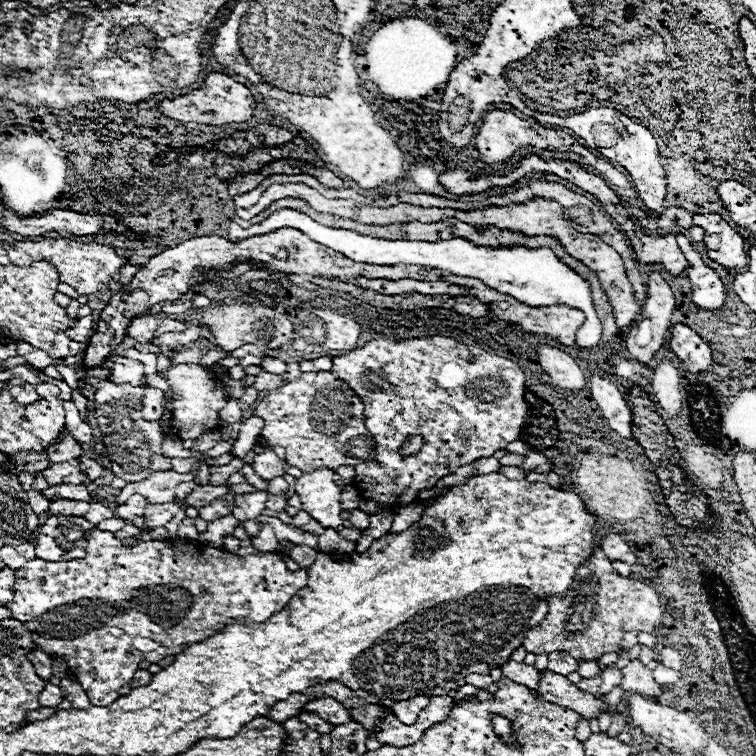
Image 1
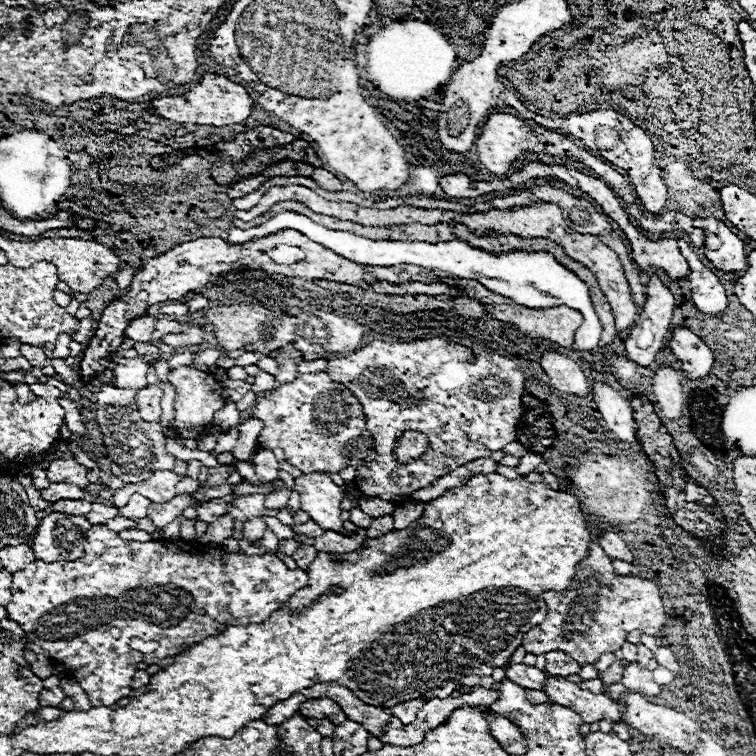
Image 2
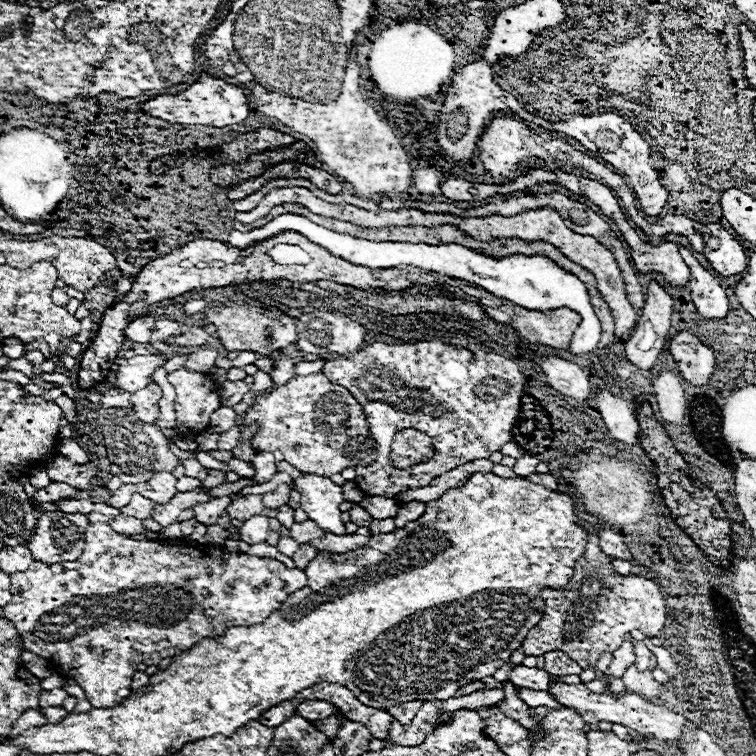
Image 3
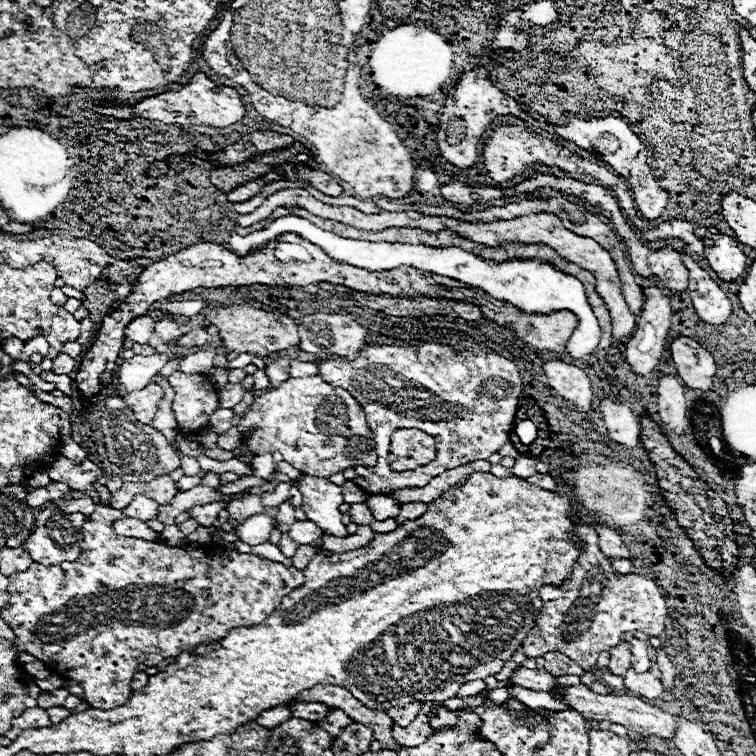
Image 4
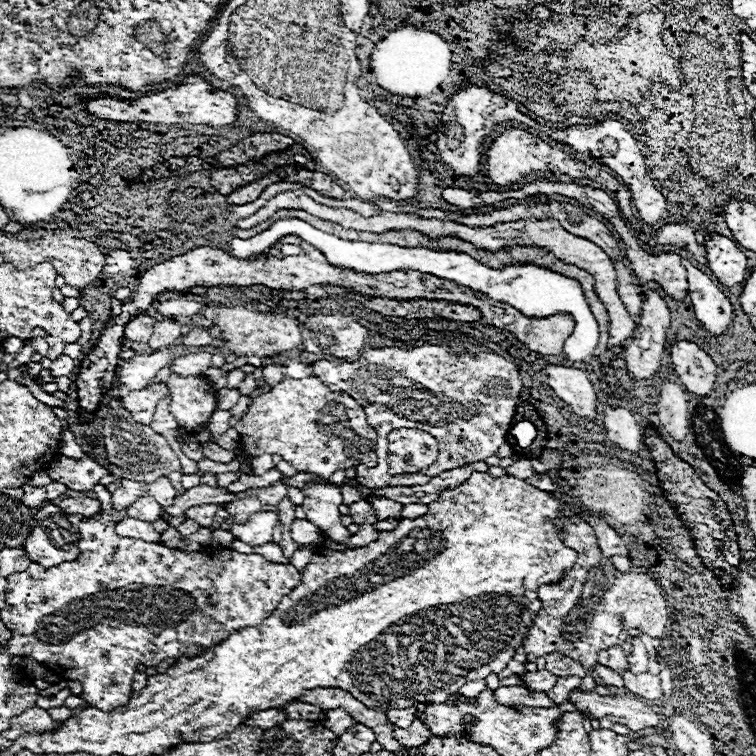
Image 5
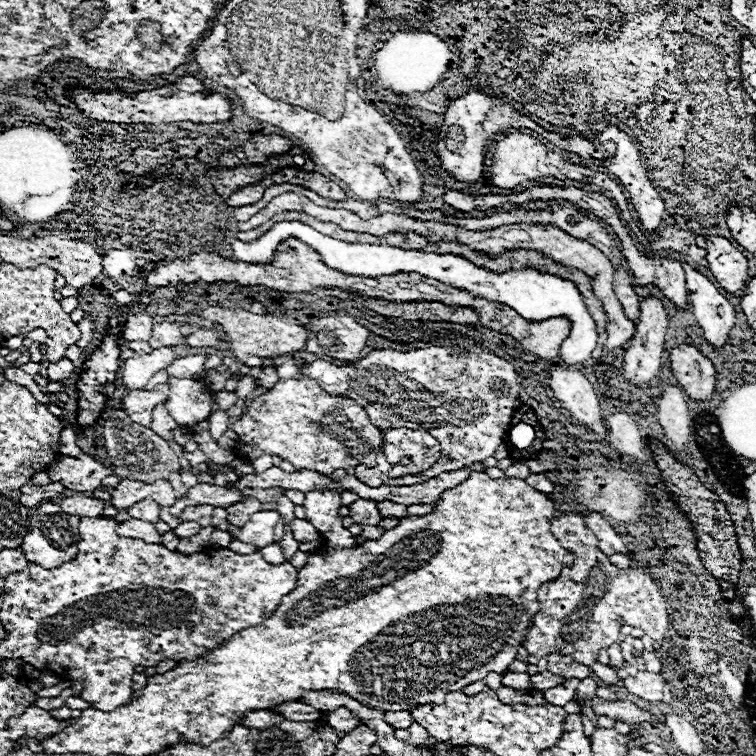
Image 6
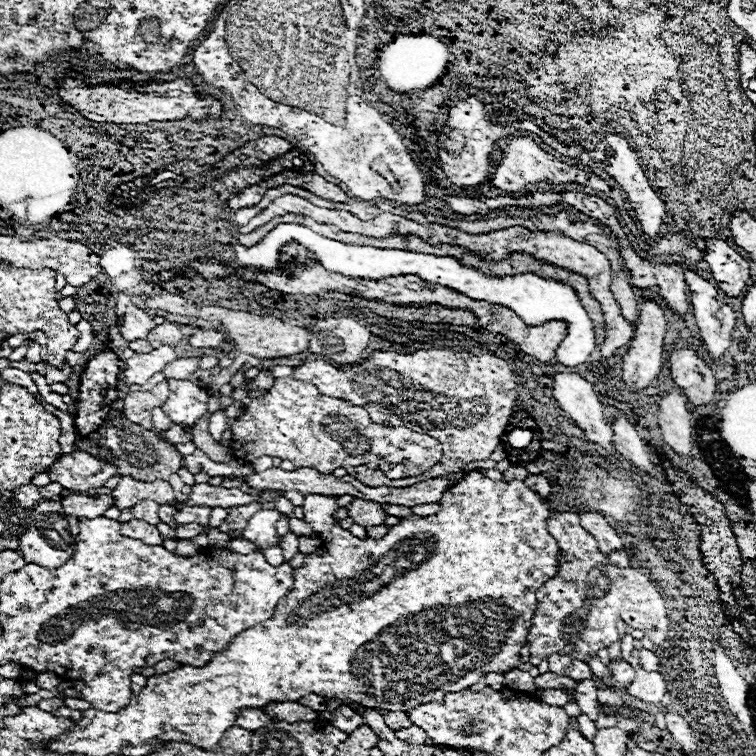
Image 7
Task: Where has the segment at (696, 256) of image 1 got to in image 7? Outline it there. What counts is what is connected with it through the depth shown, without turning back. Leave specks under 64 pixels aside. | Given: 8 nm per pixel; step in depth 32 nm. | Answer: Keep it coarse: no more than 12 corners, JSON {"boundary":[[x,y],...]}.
{"boundary":[[684,268],[704,346],[718,358],[736,312],[716,286]]}

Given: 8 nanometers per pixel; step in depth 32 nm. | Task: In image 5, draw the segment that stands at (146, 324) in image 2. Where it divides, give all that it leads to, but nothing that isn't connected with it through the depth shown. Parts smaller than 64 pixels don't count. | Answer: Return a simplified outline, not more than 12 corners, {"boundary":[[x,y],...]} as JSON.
{"boundary":[[137,315],[124,328],[124,338],[148,342],[155,319]]}

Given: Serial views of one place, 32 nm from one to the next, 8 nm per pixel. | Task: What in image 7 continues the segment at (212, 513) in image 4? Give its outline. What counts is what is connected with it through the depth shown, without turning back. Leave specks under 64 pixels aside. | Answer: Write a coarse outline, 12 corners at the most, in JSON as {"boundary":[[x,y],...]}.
{"boundary":[[186,506],[174,518],[176,526],[210,524],[210,506]]}

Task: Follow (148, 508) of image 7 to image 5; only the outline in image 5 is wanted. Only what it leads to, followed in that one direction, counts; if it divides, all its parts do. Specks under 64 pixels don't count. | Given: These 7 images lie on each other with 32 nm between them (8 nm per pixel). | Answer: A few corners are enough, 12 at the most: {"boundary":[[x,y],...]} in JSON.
{"boundary":[[142,496],[126,508],[126,516],[154,522],[160,504]]}

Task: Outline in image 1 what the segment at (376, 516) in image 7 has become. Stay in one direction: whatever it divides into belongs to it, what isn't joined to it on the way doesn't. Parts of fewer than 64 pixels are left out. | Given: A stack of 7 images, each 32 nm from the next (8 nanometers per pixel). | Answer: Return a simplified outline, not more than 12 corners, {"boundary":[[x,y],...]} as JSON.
{"boundary":[[352,510],[350,522],[358,530],[366,530],[368,514]]}

